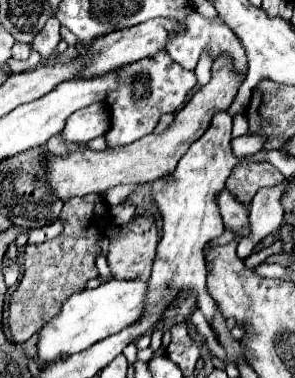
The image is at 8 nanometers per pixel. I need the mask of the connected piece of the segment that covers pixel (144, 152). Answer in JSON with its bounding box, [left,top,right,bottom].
[46,55,244,201]

